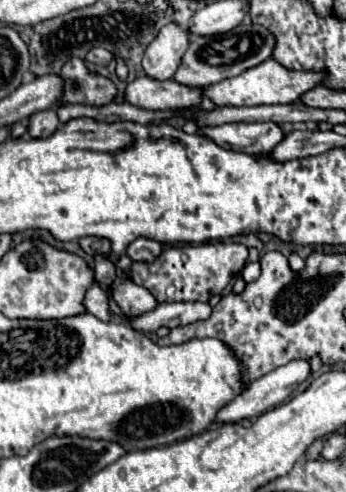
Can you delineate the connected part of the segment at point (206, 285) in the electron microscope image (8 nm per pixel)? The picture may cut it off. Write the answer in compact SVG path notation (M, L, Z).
M211 241L196 245L171 246L158 256L158 260L152 260L150 264L146 264L146 262L132 262L130 280L134 284L140 284L140 286L148 288L158 302L168 302L170 300L168 294L166 294L166 290L168 290L170 284L176 286L176 300L194 300L194 302L200 300L200 302L208 302L214 294L222 294L222 290L238 276L238 272L246 264L246 258L248 258L248 248L241 243Z

